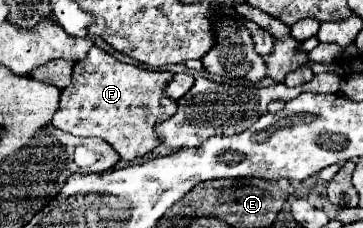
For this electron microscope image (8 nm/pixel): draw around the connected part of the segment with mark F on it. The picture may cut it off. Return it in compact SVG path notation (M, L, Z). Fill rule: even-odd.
M94 46L82 62L74 64L72 82L62 90L60 108L54 114L52 124L74 136L98 136L106 140L122 160L134 160L152 152L160 144L154 124L176 112L176 100L162 92L170 78L172 72L124 64Z

